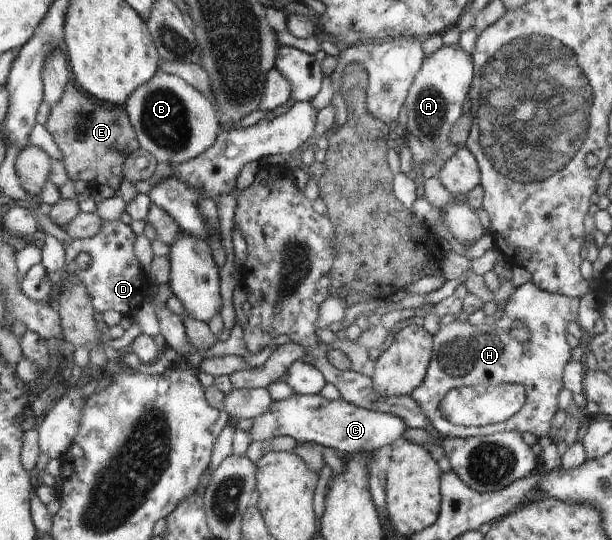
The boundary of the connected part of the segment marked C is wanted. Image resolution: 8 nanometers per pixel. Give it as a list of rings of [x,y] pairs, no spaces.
[[[294,394],[292,397],[272,402],[262,415],[255,417],[249,434],[251,441],[290,435],[298,443],[316,442],[325,448],[335,447],[338,451],[346,451],[348,455],[359,456],[401,441],[407,428],[402,418],[352,405],[342,397],[330,402],[320,394]]]

